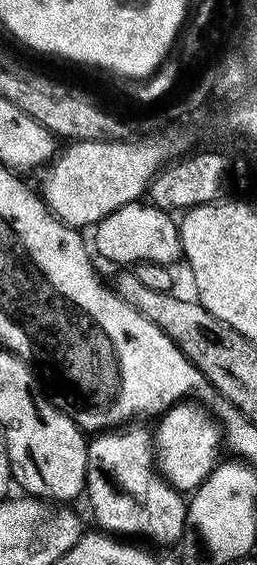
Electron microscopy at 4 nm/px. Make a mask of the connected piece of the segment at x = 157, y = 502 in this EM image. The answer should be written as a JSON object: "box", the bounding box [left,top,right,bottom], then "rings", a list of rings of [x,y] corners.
{"box":[84,425,187,548],"rings":[[[137,425],[114,428],[88,439],[84,493],[87,498],[89,494],[93,518],[104,533],[146,543],[158,542],[161,548],[169,548],[172,542],[180,543],[184,536],[187,502],[174,486],[161,477],[155,465],[150,431]]]}

